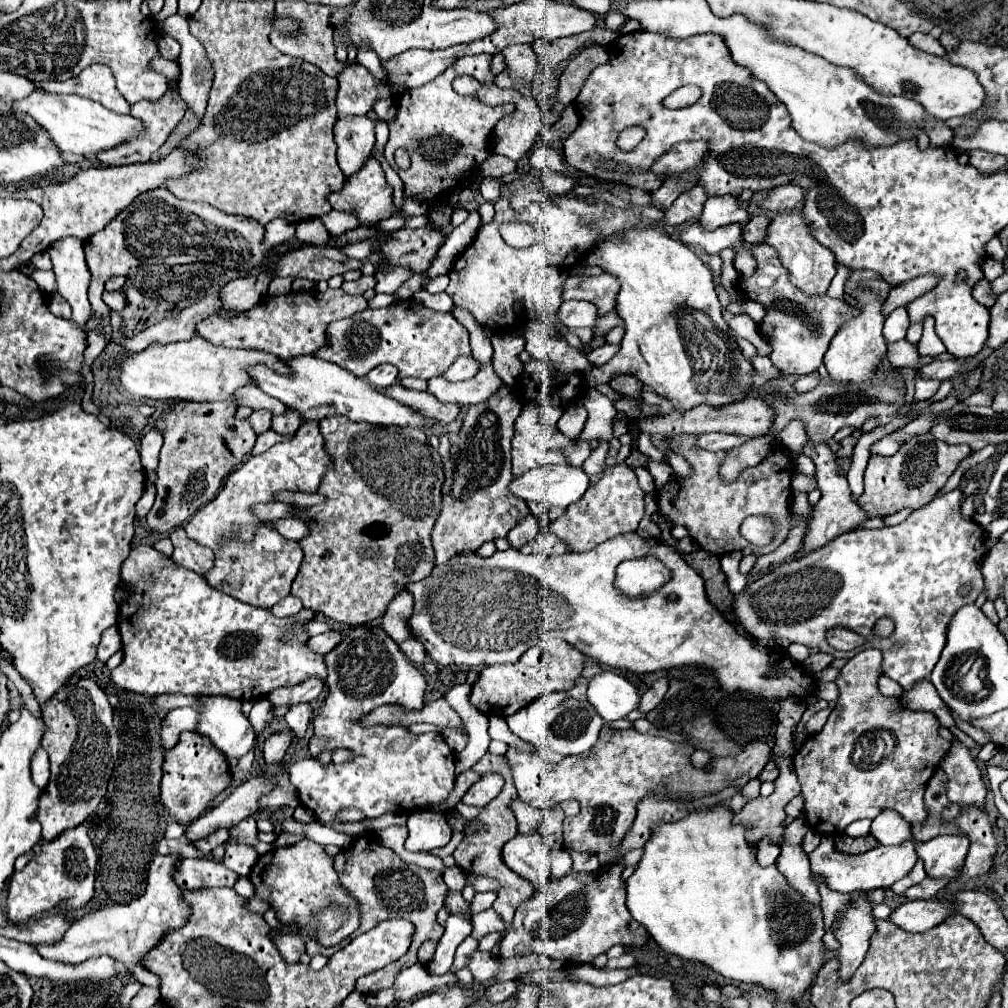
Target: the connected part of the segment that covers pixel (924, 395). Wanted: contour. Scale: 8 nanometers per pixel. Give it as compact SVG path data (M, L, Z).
M915 374L915 400L929 400L939 390L939 386L941 386L939 380L927 380Z

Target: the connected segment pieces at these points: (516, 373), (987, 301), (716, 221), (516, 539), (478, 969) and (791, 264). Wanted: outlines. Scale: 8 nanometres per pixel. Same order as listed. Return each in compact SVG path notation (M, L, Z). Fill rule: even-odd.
M493 334L491 338L493 344L493 368L497 376L513 386L517 380L523 376L523 364L519 362L517 354L525 348L525 340L519 336L507 336L507 334Z
M985 279L980 280L972 290L973 297L985 307L990 308L995 303L997 295L991 292L991 284Z
M713 196L705 202L703 214L699 218L699 222L707 228L707 230L715 230L719 226L725 224L745 224L749 220L747 210L741 206L737 196Z
M527 516L523 522L519 522L509 534L507 540L511 544L511 548L521 550L521 546L525 546L527 542L531 542L539 532L539 522L535 516Z
M475 950L467 960L467 968L471 970L471 974L477 982L487 982L487 980L491 982L495 978L497 970L501 968L501 962L491 952Z
M799 210L793 212L777 212L771 218L771 224L767 228L767 238L765 244L773 246L779 254L781 264L789 270L789 280L801 288L803 292L815 296L815 294L823 294L829 288L829 282L835 276L835 254L825 248L823 244L819 244L811 230L809 230L809 222L805 220L805 216Z

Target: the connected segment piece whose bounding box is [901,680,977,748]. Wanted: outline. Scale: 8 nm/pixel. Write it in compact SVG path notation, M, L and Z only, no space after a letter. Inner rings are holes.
M929 680L919 682L911 692L903 692L901 702L903 702L909 710L927 710L927 712L933 712L933 714L937 716L937 720L939 720L943 726L947 726L952 734L957 736L965 746L968 748L977 746L977 743L970 736L955 726L949 708L943 704L943 700L939 698L935 686L931 686Z

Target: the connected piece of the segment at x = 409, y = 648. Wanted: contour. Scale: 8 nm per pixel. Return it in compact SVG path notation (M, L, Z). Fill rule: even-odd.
M411 638L411 640L405 640L403 644L399 644L399 648L403 648L403 652L407 654L407 658L415 664L415 666L423 666L425 664L425 658L427 658L427 652L425 652L425 648L423 648L423 644L419 642L419 640L415 640L415 638Z

